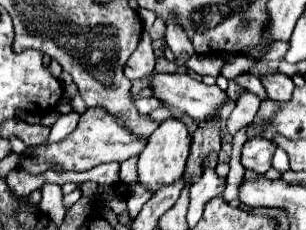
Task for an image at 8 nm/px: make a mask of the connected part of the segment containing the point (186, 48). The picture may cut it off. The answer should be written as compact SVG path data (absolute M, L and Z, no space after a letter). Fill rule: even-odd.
M170 22L166 26L166 42L170 46L170 50L176 56L176 64L184 66L184 62L194 56L194 48L192 42L188 40L188 36L180 30L180 26L176 26L176 22Z

